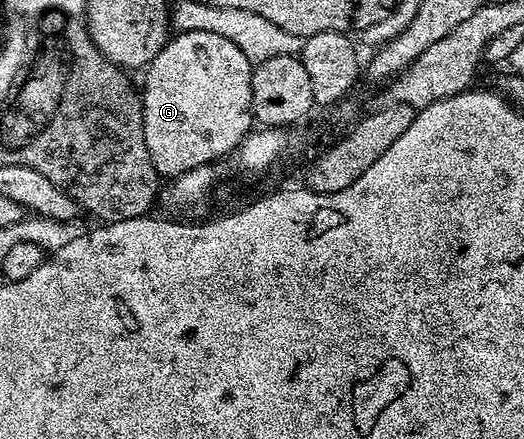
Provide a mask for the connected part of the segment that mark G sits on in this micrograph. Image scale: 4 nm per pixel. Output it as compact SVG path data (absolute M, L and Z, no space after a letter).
M193 30L180 32L168 39L166 46L147 65L143 88L141 84L145 146L149 146L149 158L153 158L153 166L160 177L174 178L197 166L222 161L222 156L230 157L234 153L253 128L252 67L249 58L245 58L245 54L241 54L241 50L237 50L229 38L221 38L218 34Z

